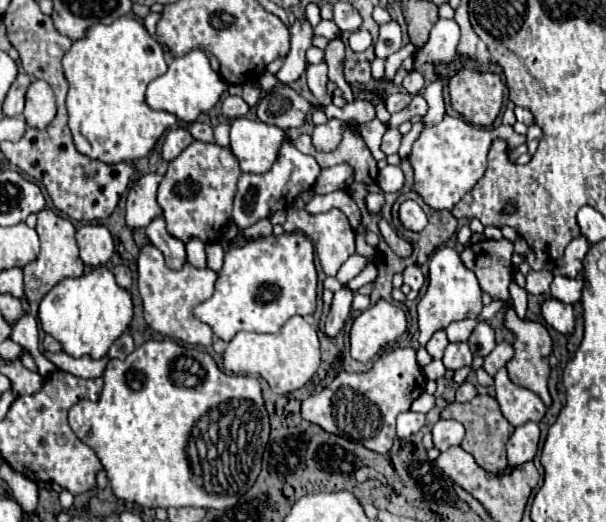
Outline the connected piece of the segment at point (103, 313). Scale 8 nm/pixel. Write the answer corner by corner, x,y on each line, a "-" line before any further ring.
96,267
78,279
60,281
40,303
40,325
44,333
62,343
70,357
106,357
110,345
126,333
132,321
132,295
120,287
106,267

